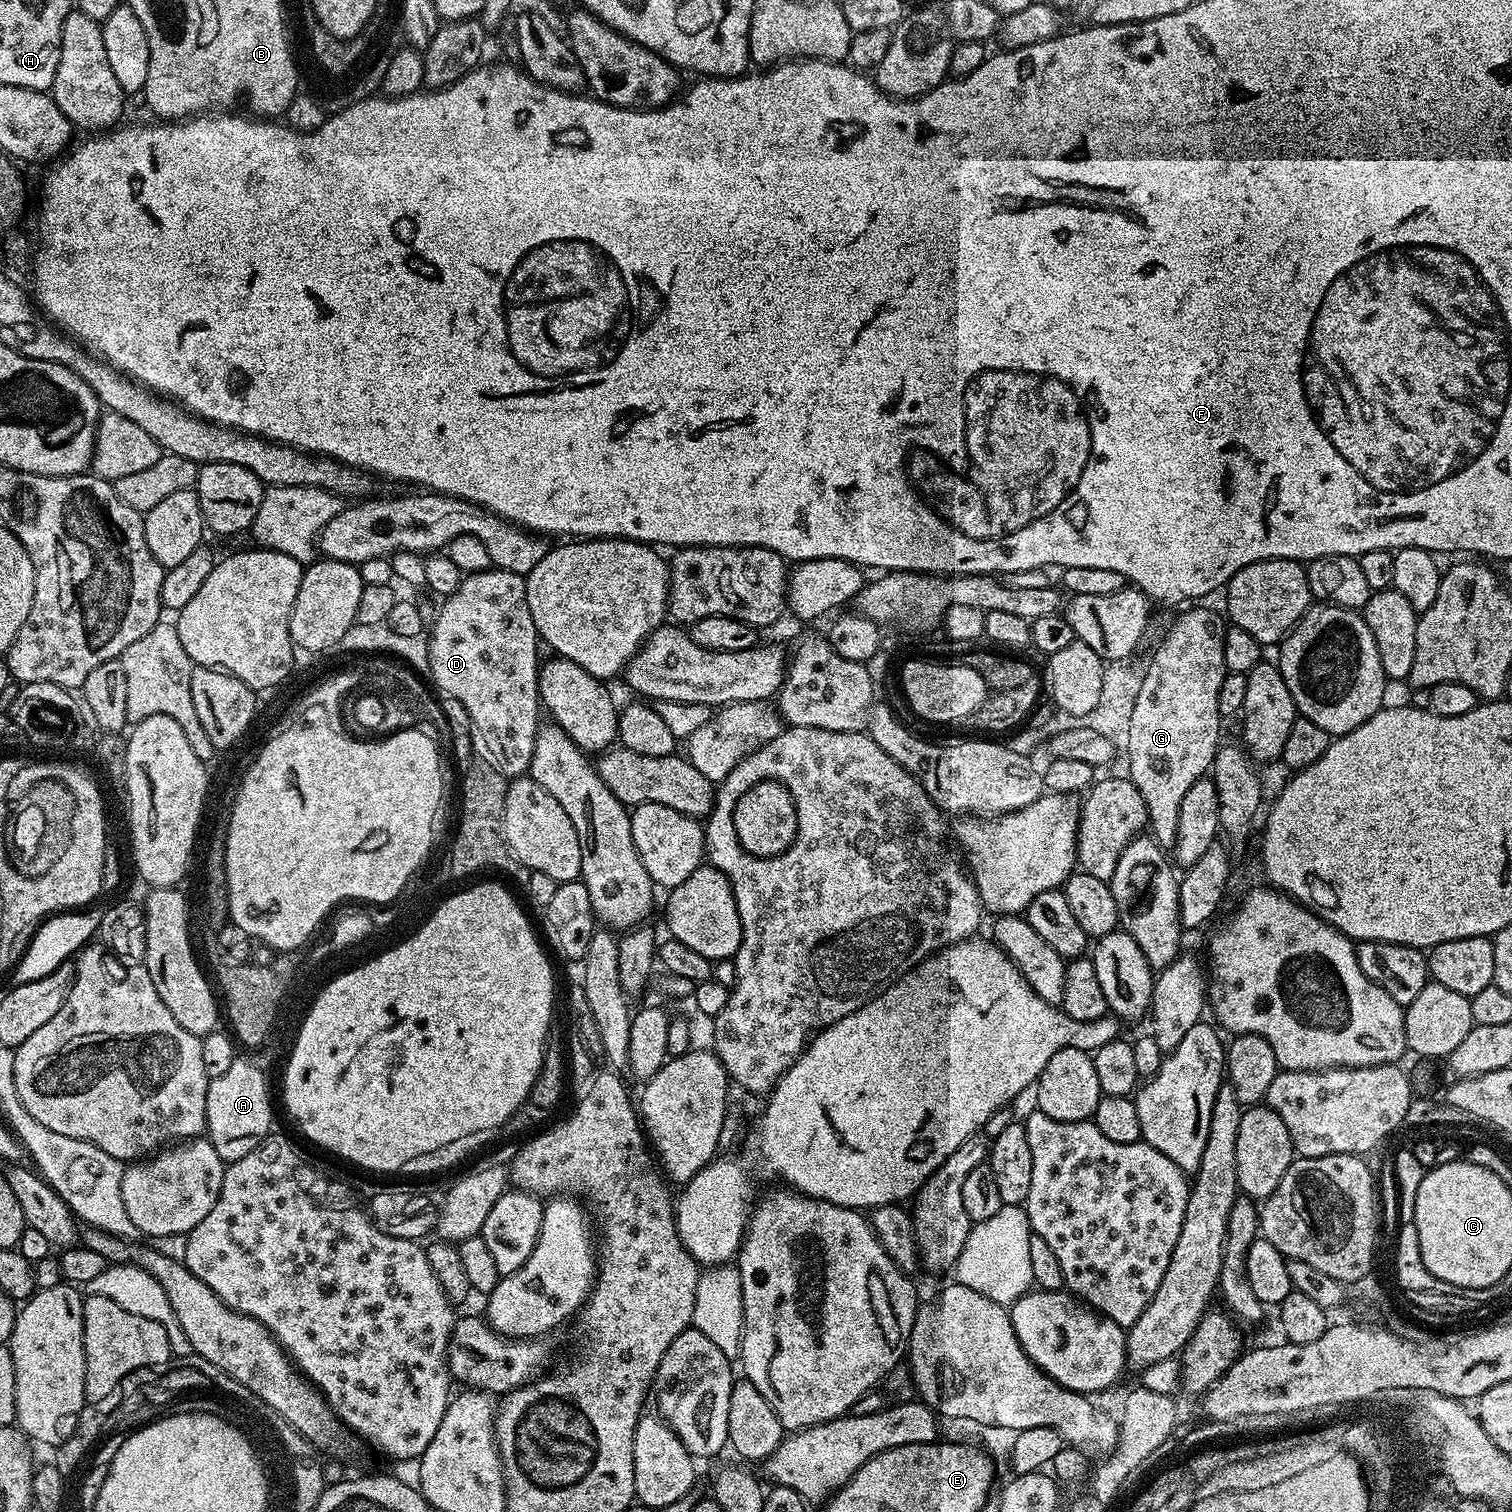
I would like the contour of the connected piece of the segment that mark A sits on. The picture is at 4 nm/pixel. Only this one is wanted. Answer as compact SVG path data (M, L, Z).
M237 1058L234 1066L230 1066L230 1070L226 1070L226 1074L208 1082L208 1089L206 1090L206 1122L208 1123L206 1138L226 1162L246 1158L246 1154L250 1154L254 1149L259 1148L265 1140L269 1139L271 1132L268 1131L272 1128L274 1100L269 1094L264 1093L263 1080L261 1080L263 1074L265 1072L251 1059Z

